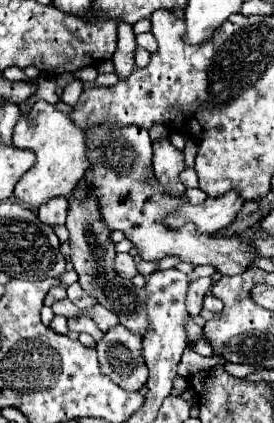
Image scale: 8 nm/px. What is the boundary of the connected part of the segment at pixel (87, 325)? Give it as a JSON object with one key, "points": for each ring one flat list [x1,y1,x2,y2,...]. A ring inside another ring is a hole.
{"points":[[87,316,69,318,69,320,67,320,67,326,69,326,69,330,77,330,77,332,87,332,87,334,91,334,93,340,95,340,95,344,103,338,103,332,101,332,101,330,97,328,97,324,95,324,91,318,87,318]]}

